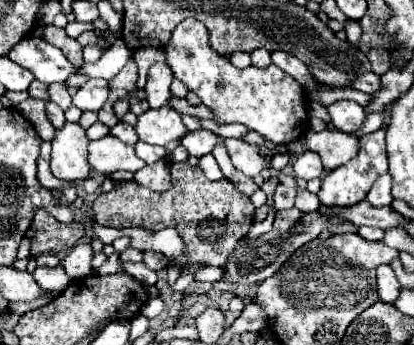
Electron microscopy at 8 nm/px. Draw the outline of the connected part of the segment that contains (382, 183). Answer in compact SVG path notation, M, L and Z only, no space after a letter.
M382 174L376 182L374 182L374 188L368 192L366 200L372 204L372 206L388 206L392 202L392 194L390 194L390 174Z

